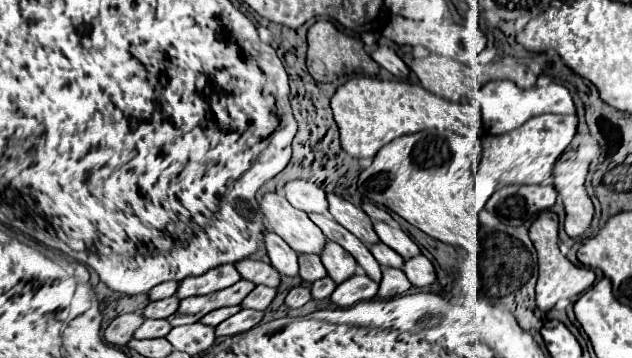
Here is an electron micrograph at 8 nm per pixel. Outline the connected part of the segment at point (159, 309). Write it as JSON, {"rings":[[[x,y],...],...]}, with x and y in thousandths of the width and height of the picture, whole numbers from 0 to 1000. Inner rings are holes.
{"rings":[[[269,827],[269,832],[259,832],[253,844],[237,844],[228,866],[225,866],[225,883],[228,888],[266,888],[269,877],[278,872],[285,838],[278,827]]]}

